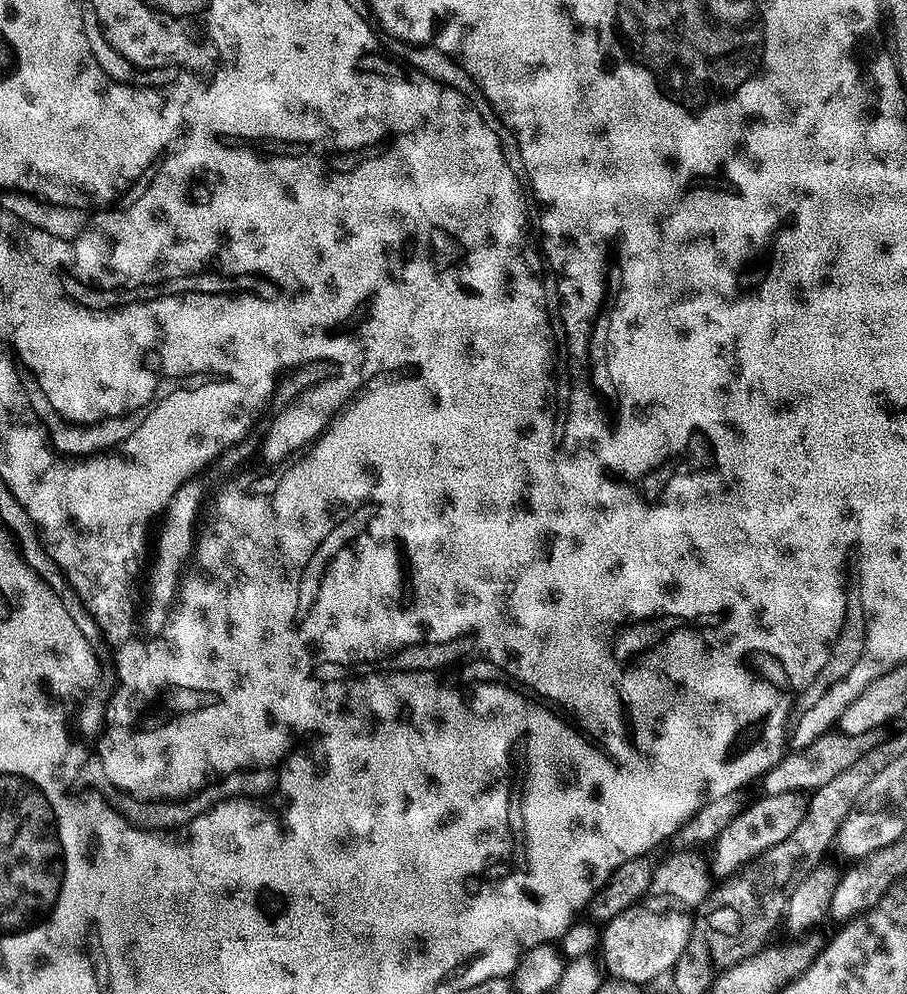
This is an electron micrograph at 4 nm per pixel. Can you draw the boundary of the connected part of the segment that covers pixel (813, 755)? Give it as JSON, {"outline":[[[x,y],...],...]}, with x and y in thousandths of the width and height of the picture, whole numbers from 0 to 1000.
{"outline":[[[914,734],[893,746],[886,753],[870,755],[854,771],[840,783],[841,796],[846,799],[867,799],[868,797],[891,797],[911,791],[915,783],[924,783],[928,775],[942,771],[950,759],[955,759],[972,743],[969,735],[953,738],[935,738],[925,734]]]}

